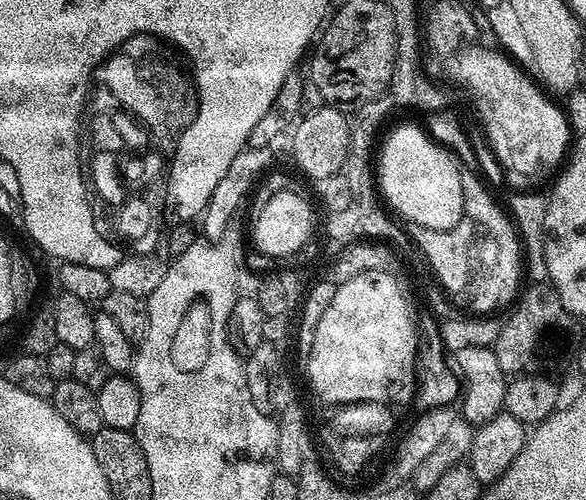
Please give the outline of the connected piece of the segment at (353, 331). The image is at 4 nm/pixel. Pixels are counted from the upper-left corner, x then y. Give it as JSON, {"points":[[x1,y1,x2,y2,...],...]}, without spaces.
{"points":[[364,271,340,285,316,325,305,376,310,381,311,389,324,402,334,403,333,405,364,401,390,403,394,399,404,398,406,386,409,383,411,386,416,375,415,359,420,340,416,319,415,316,410,316,410,308,411,304,406,301,404,293,397,288,388,273]]}

